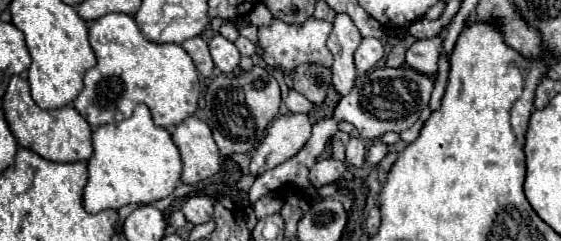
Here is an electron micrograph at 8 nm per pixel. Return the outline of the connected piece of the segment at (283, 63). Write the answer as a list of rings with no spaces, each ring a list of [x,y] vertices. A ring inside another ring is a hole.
[[[309,17],[301,25],[289,25],[285,21],[273,19],[269,25],[259,27],[259,45],[265,49],[263,59],[271,67],[279,67],[283,71],[293,71],[303,63],[319,63],[325,67],[333,65],[333,55],[327,49],[327,37],[333,29],[333,23],[329,21],[319,21],[315,17]]]

